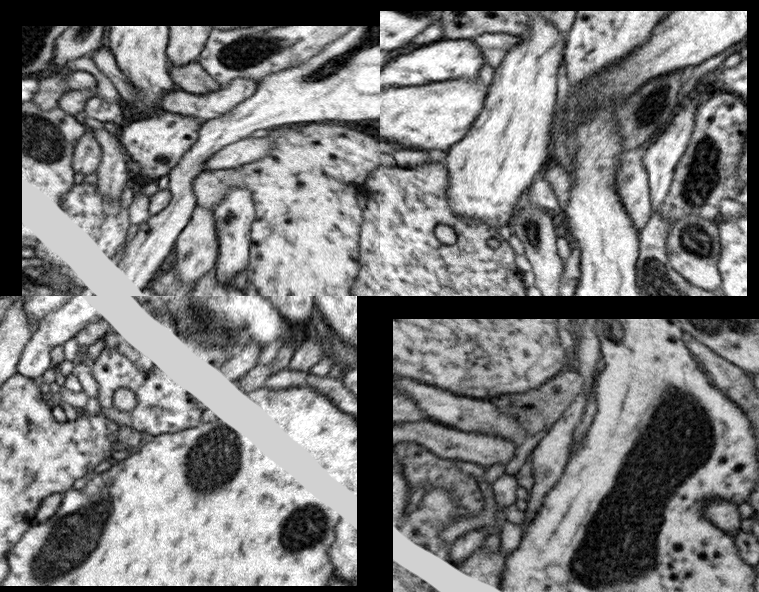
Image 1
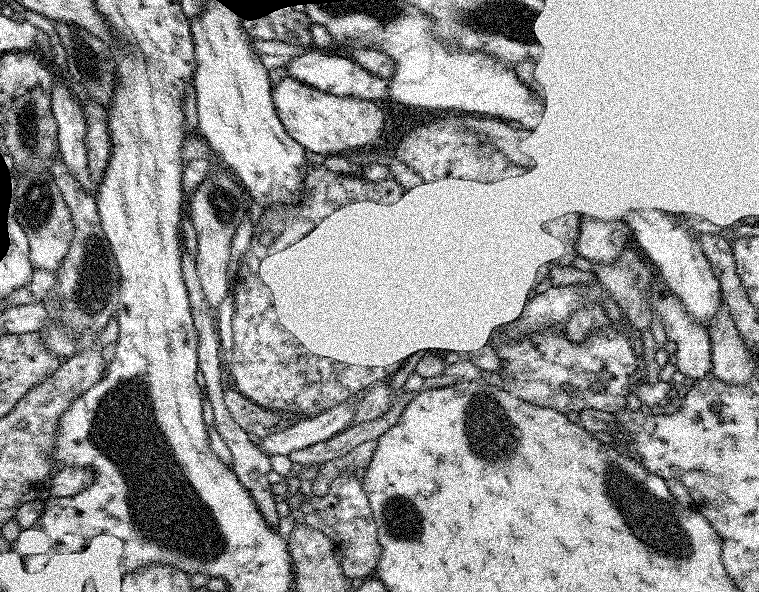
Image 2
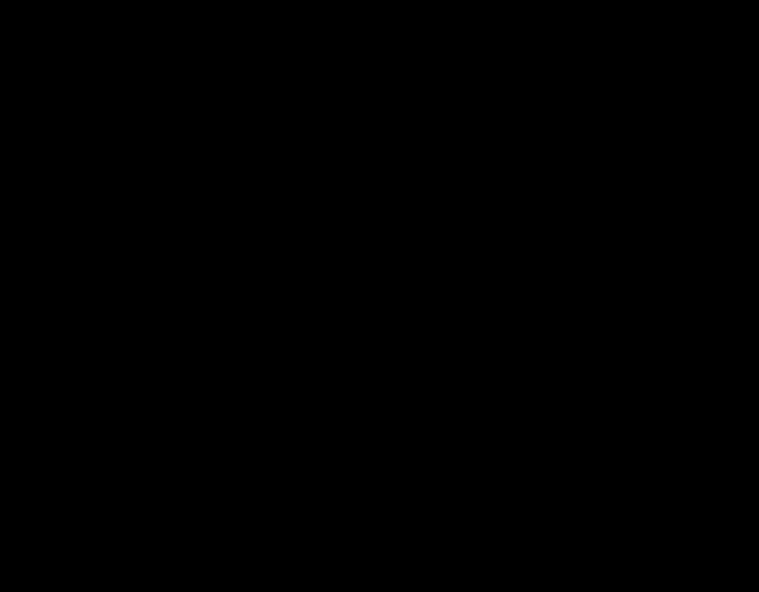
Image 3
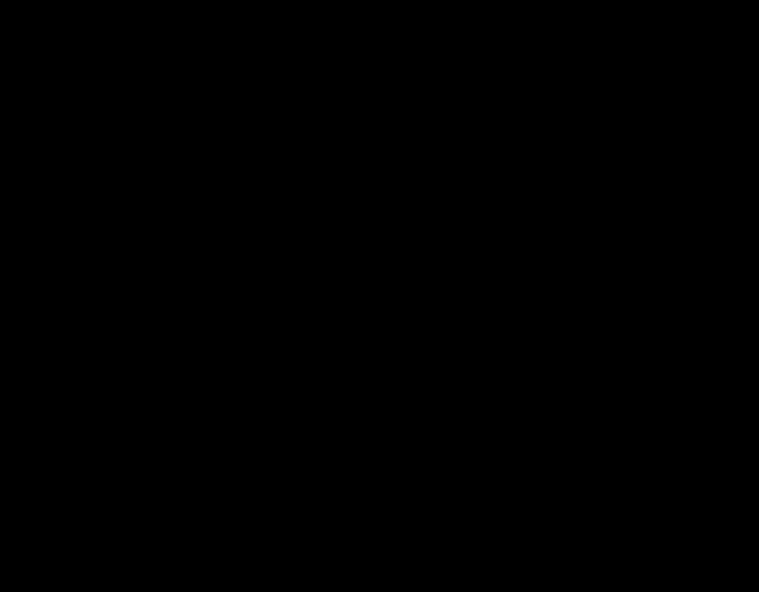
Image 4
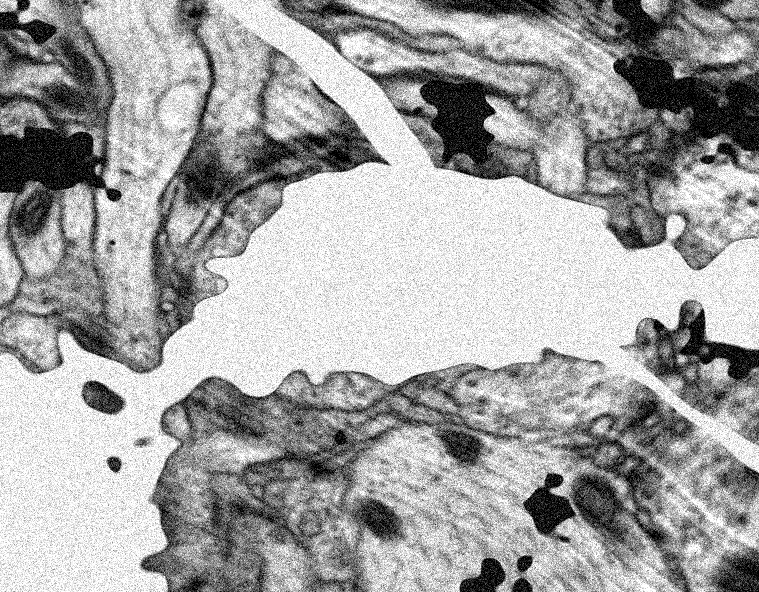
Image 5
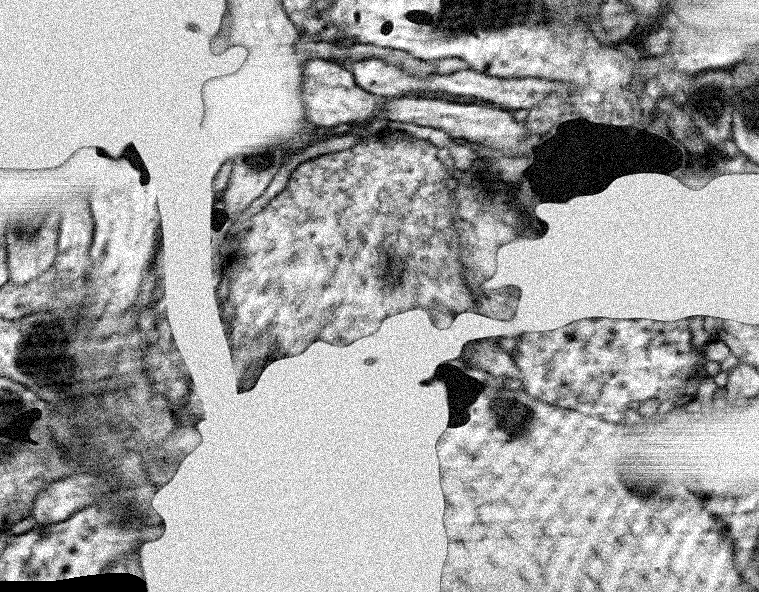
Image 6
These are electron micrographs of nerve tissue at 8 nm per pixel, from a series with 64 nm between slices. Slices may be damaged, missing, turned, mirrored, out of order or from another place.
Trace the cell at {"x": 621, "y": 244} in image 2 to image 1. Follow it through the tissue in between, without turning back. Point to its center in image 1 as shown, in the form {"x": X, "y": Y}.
{"x": 195, "y": 252}

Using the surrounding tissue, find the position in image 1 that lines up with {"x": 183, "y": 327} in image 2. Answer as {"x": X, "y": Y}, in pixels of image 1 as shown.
{"x": 613, "y": 325}

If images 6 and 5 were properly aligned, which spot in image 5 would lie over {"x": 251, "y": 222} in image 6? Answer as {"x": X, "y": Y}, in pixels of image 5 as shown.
{"x": 191, "y": 260}

